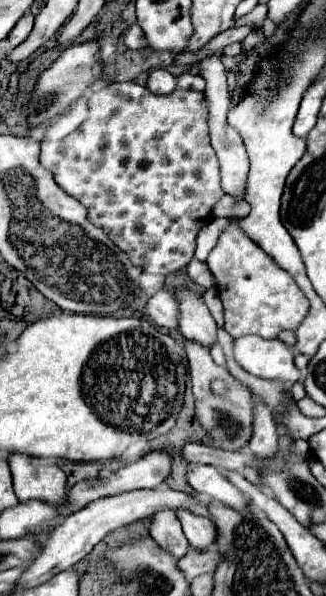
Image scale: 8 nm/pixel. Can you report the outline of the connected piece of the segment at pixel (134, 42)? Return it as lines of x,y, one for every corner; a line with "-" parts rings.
133,24
129,30
125,30
123,44
125,44
125,48
131,48
131,50
145,50
145,48
149,48
147,46
147,38
143,36
143,30
137,24

